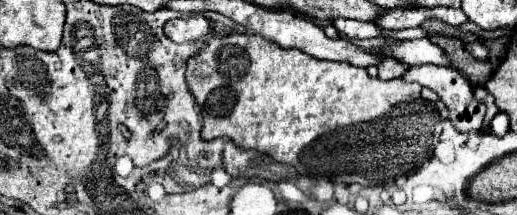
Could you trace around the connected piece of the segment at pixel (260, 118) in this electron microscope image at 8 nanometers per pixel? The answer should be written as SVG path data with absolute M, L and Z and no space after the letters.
M204 16L170 20L164 26L164 32L176 44L204 40L202 52L194 54L186 64L186 84L204 118L202 140L228 138L238 148L258 150L280 164L294 166L298 174L314 178L322 174L322 178L328 180L372 186L418 170L424 160L428 160L428 152L432 156L442 134L442 118L434 102L424 102L420 96L422 86L416 82L370 78L366 68L350 62L318 60L298 48L280 48L254 34L216 34L210 20Z

